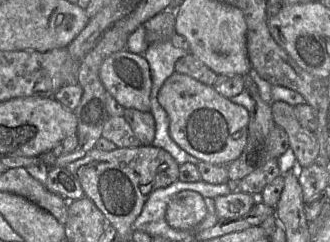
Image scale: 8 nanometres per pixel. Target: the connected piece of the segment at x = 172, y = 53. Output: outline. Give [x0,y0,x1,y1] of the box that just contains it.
[143,38,187,97]

